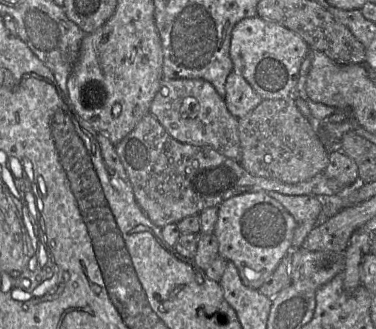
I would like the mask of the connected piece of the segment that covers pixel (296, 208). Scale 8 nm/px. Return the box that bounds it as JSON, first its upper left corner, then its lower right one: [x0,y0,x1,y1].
[267,191,323,250]

